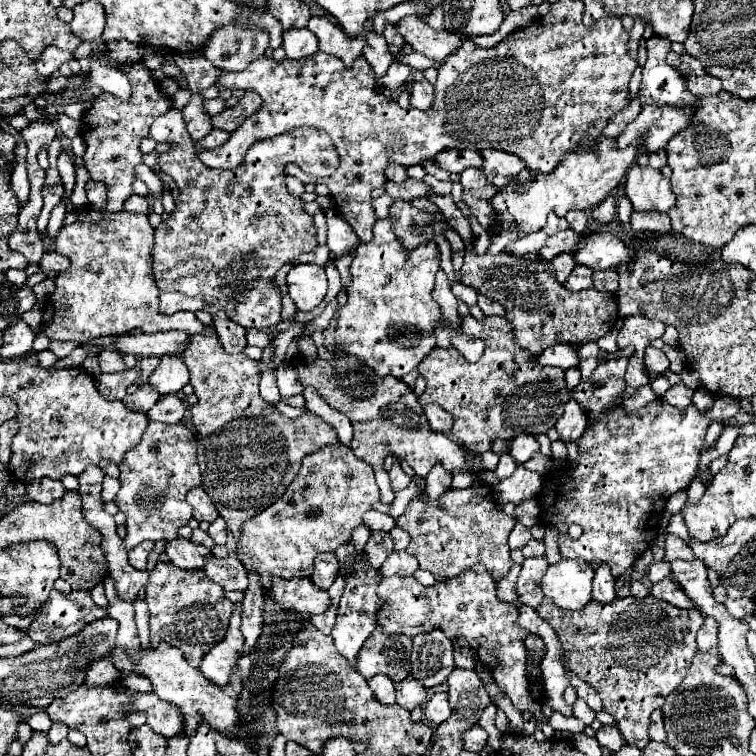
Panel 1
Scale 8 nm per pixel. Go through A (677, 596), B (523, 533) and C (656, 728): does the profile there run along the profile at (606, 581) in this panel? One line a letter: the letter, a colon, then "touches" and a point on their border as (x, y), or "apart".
A: apart
B: apart
C: apart

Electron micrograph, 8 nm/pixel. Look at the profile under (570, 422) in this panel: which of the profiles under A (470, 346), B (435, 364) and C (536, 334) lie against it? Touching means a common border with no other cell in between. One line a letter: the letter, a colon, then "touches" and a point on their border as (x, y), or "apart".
A: apart
B: touches (562, 413)
C: apart

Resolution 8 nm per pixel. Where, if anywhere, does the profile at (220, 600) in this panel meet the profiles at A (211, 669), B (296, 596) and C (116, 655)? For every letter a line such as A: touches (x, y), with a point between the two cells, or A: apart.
A: touches (221, 640)
B: apart
C: touches (178, 650)

